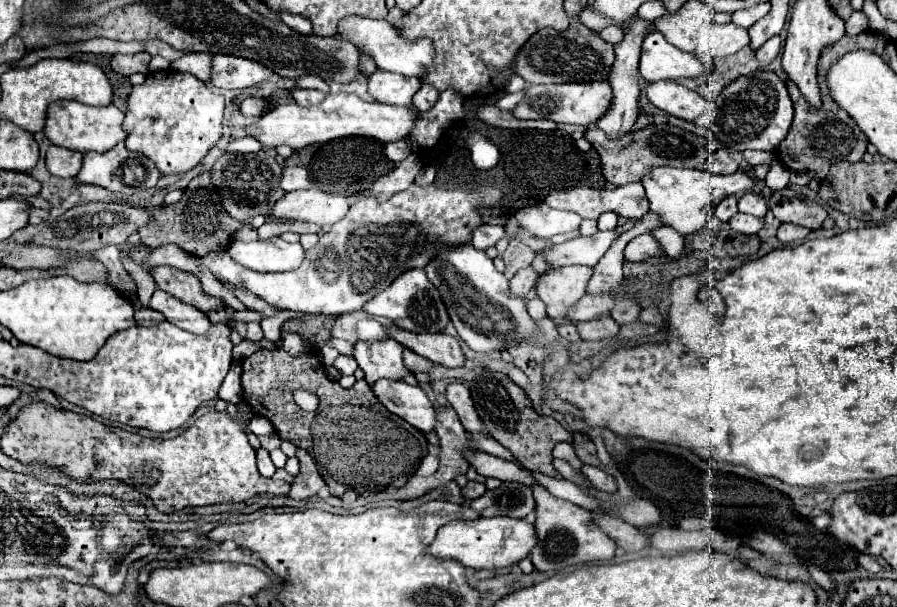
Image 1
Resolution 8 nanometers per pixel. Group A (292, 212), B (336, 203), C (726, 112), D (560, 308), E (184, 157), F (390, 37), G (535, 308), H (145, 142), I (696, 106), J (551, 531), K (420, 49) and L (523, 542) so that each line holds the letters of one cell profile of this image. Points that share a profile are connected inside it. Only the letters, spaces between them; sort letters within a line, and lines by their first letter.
A B
C
D
E H
F K
G
I
J
L

